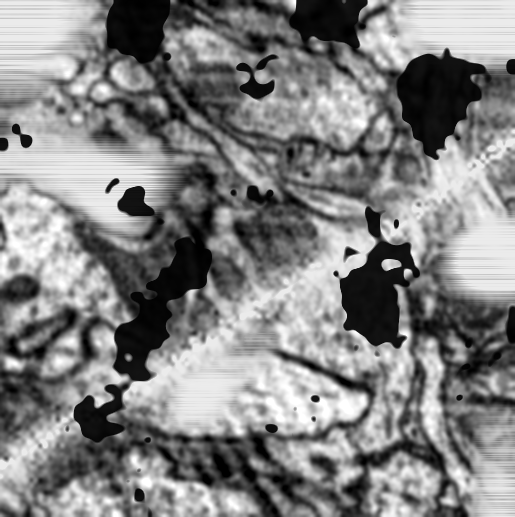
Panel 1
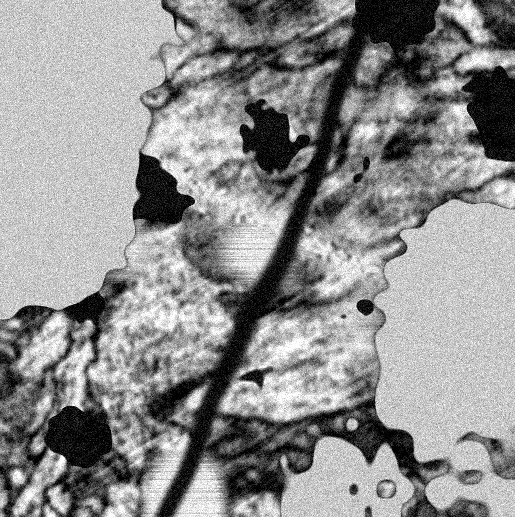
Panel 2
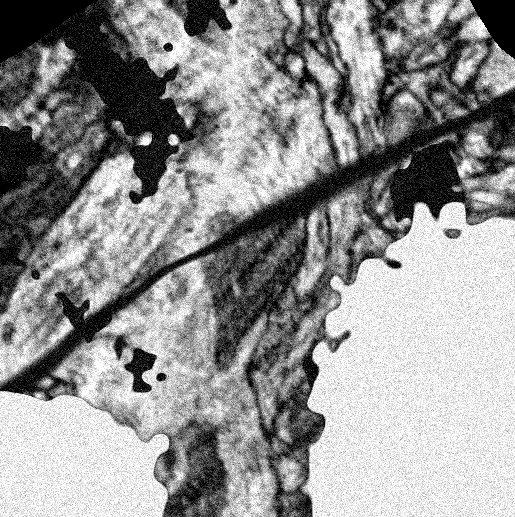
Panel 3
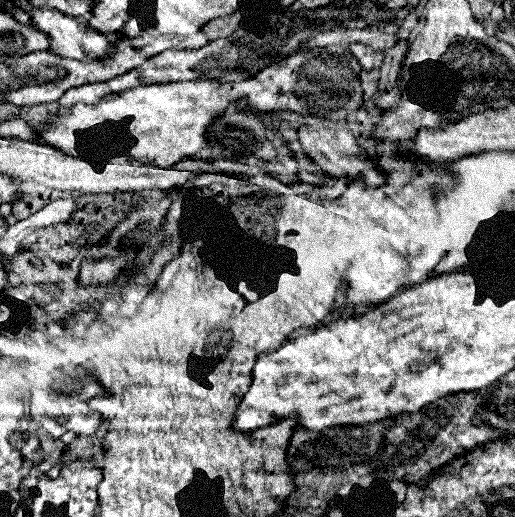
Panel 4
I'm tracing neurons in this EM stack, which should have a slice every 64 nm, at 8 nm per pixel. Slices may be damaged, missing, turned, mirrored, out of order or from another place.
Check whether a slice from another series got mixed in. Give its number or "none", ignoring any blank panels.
none

